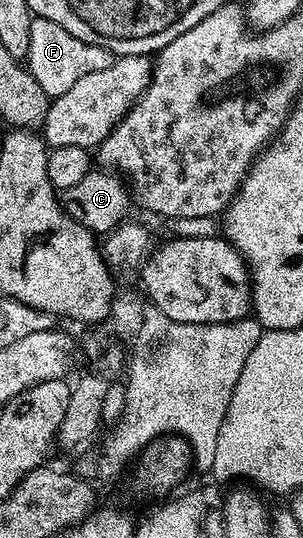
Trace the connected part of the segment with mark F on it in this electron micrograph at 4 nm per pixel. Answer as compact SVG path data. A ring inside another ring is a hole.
M41 16L30 22L26 67L30 74L34 74L38 86L42 86L42 90L50 98L66 94L66 90L70 90L70 86L74 86L74 82L78 82L78 78L84 75L94 74L94 70L106 70L106 66L110 66L113 59L110 50L97 44L82 42L82 38L74 38L74 34L62 30L58 22L50 22Z

